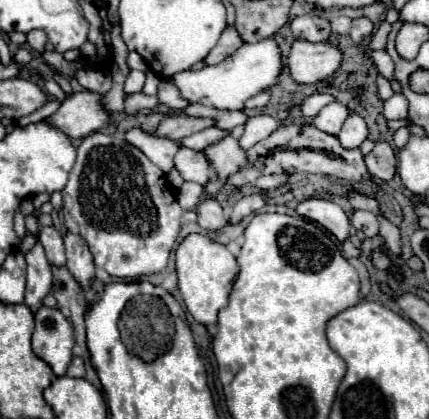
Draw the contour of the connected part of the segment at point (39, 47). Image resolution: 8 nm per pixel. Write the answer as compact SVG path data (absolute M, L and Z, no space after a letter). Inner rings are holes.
M32 30L26 34L26 44L36 50L36 52L42 52L44 50L44 44L46 44L46 34L42 30Z

